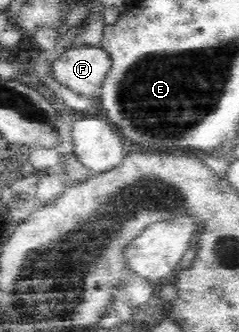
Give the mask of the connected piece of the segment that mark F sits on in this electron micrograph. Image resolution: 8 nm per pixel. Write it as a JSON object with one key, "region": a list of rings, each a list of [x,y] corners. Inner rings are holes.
{"region":[[[80,44],[63,53],[53,64],[52,77],[78,96],[97,102],[96,94],[110,69],[111,58],[104,49]]]}

